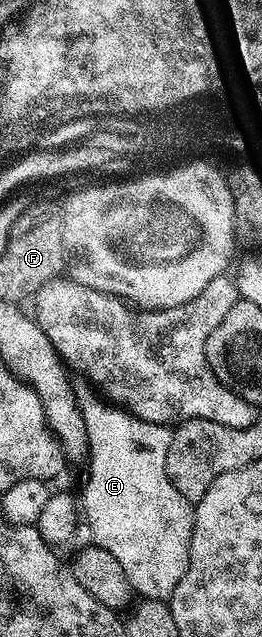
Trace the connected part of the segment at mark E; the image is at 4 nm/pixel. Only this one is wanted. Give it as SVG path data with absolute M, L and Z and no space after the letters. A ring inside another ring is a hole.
M88 382L76 386L76 402L80 405L88 433L88 483L84 486L84 498L82 494L82 514L86 526L92 529L91 541L110 552L122 564L126 580L130 580L133 591L141 599L171 599L174 588L178 588L182 576L186 576L194 513L193 503L178 492L166 468L172 447L172 430L159 422L137 417L127 409L124 411L116 406L107 406L92 391Z

